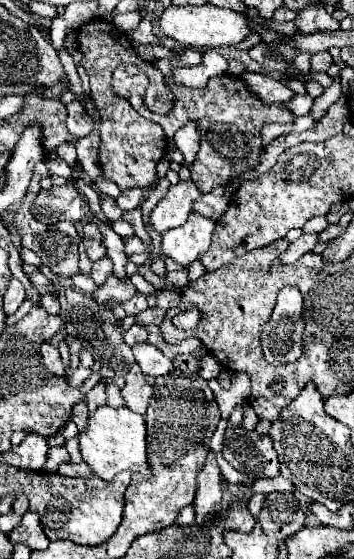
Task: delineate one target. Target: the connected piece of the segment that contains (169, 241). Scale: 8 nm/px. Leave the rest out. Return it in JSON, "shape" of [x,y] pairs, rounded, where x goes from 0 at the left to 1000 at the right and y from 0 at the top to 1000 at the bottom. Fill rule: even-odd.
{"shape":[[[537,383],[520,404],[475,411],[458,422],[452,451],[486,462],[508,476],[537,476],[582,444],[593,444],[593,426],[605,415],[605,397],[565,383]]]}

